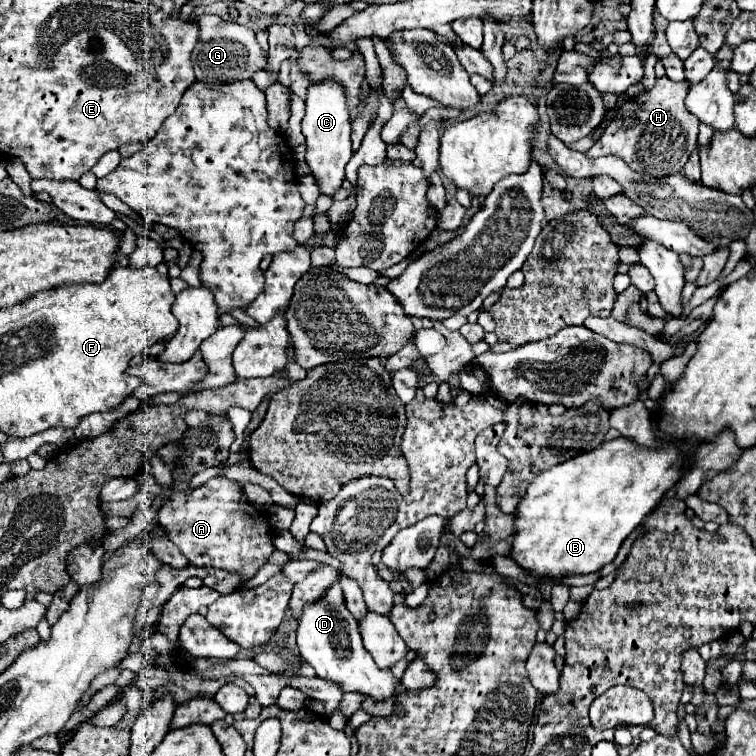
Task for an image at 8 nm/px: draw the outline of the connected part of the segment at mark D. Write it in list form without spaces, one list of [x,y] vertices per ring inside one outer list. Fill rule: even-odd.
[[[339,584],[329,586],[327,594],[317,602],[307,602],[297,618],[297,648],[301,658],[309,662],[317,676],[341,684],[345,692],[361,692],[375,700],[385,700],[395,694],[397,684],[391,670],[379,670],[371,654],[363,646],[359,622],[345,606],[343,590]]]

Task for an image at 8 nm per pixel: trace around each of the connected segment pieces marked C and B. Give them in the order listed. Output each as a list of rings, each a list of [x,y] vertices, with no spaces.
[[[327,78],[317,84],[309,84],[305,102],[307,102],[307,112],[301,122],[303,134],[305,134],[305,144],[309,148],[305,160],[311,168],[311,174],[317,178],[317,184],[321,186],[321,194],[333,196],[333,192],[341,186],[341,182],[345,178],[345,166],[347,166],[349,158],[353,156],[347,92],[341,82]]]
[[[615,438],[611,442],[603,442],[595,450],[579,452],[577,456],[555,464],[543,470],[533,484],[527,488],[527,494],[519,502],[517,514],[517,534],[513,540],[511,558],[531,570],[537,578],[561,578],[565,574],[589,574],[597,572],[601,566],[609,564],[621,542],[649,516],[661,498],[679,482],[681,470],[685,468],[685,456],[681,450],[667,442],[661,448],[645,448],[631,438]]]

